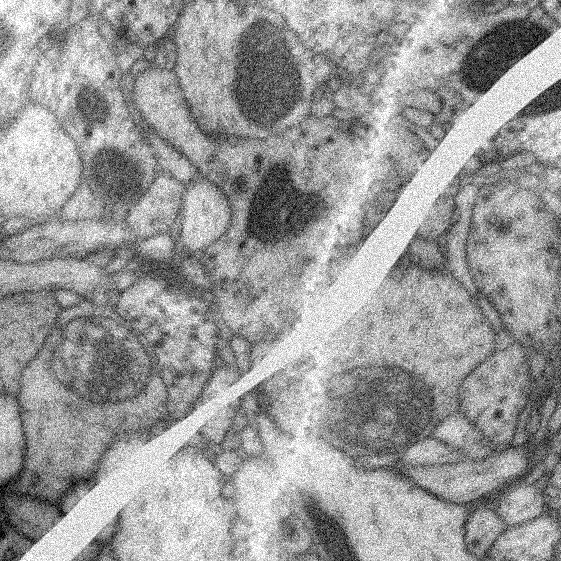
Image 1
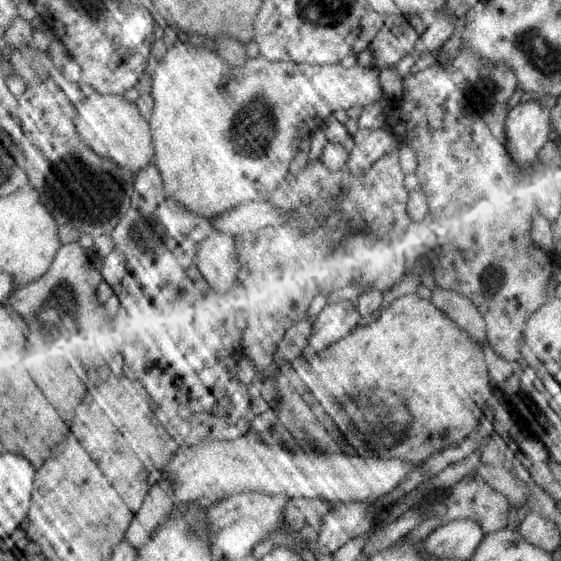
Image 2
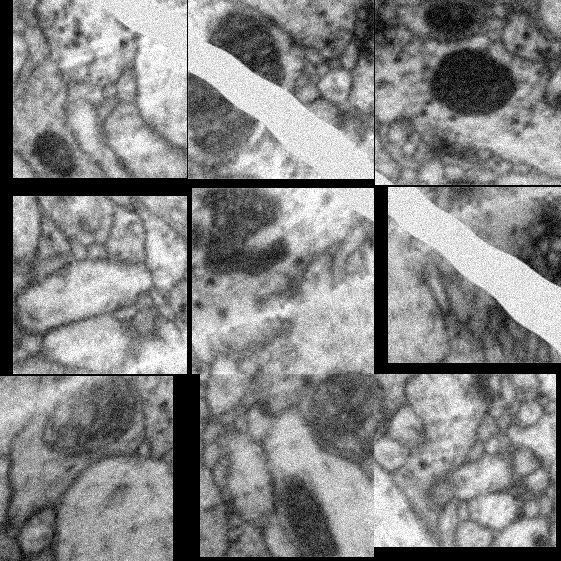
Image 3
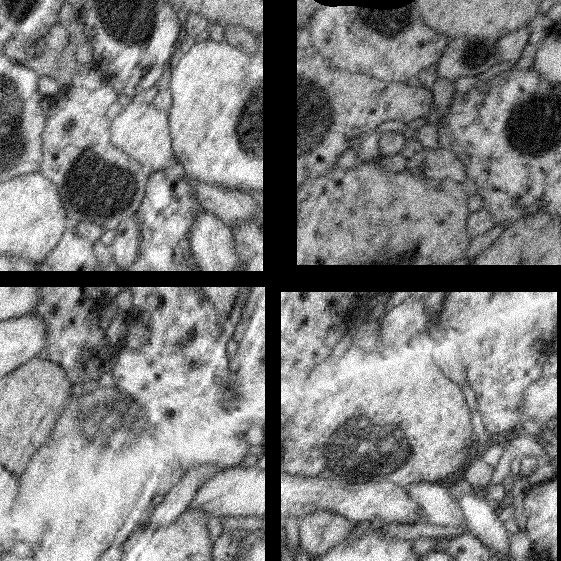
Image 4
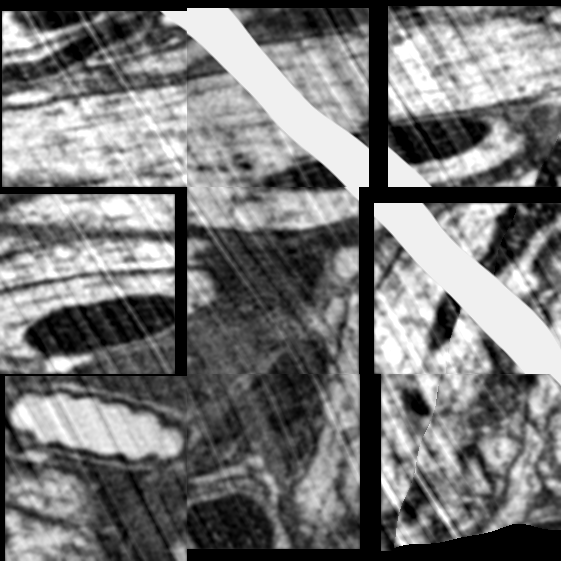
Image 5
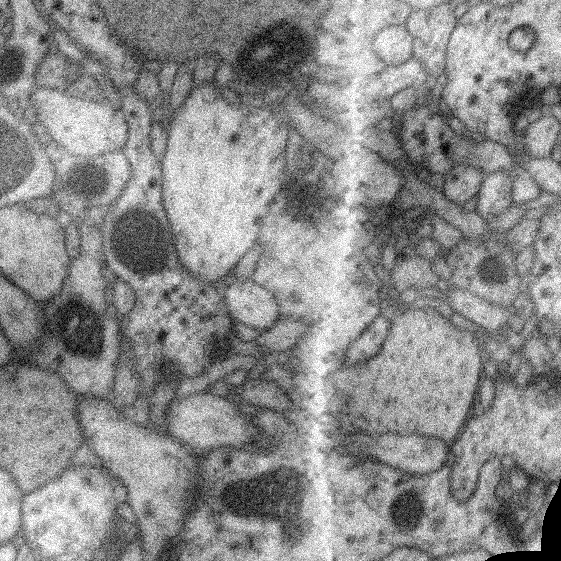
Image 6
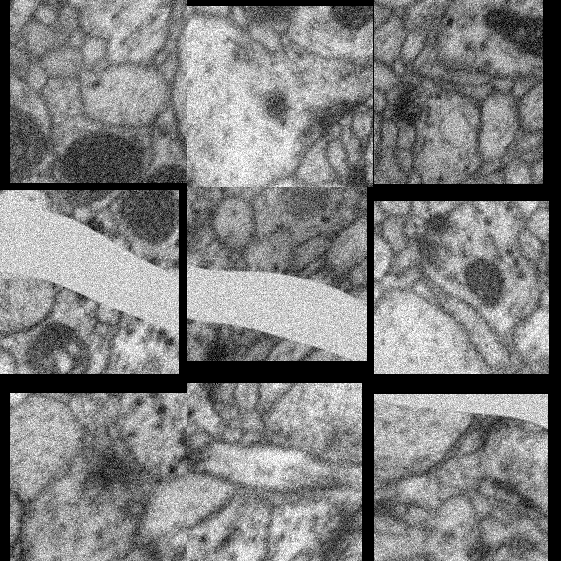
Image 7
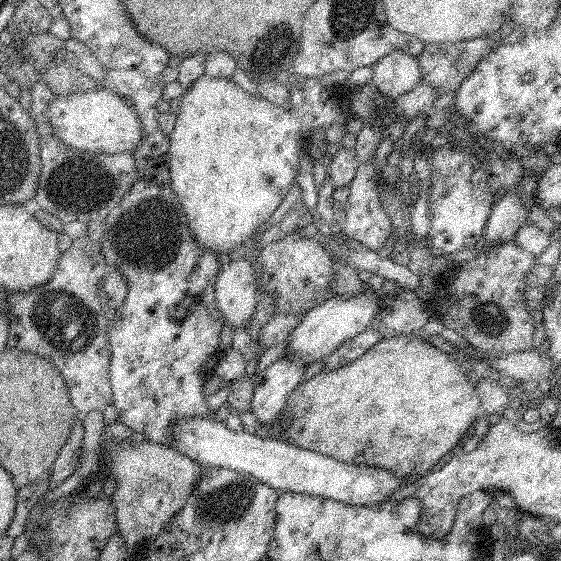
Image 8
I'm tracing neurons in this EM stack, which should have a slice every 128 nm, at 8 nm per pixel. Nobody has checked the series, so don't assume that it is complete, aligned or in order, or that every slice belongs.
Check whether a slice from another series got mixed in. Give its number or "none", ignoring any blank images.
5

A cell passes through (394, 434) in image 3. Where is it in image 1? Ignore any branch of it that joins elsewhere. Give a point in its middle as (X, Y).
(455, 430)

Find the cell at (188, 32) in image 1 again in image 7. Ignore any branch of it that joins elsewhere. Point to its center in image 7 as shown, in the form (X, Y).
(240, 108)

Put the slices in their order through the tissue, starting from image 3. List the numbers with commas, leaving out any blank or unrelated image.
3, 1, 4, 2, 7, 8, 6

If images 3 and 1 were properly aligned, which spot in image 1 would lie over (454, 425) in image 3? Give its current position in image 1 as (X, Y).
(496, 420)

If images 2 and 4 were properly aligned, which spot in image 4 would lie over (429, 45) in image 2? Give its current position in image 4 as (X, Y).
(489, 74)

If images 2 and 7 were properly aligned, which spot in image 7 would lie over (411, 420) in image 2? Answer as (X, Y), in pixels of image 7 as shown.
(381, 445)

